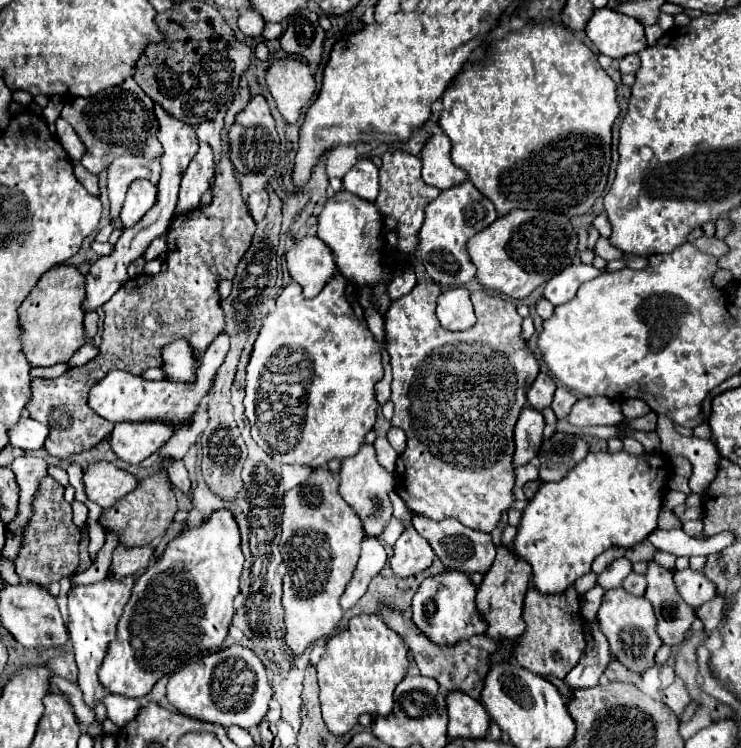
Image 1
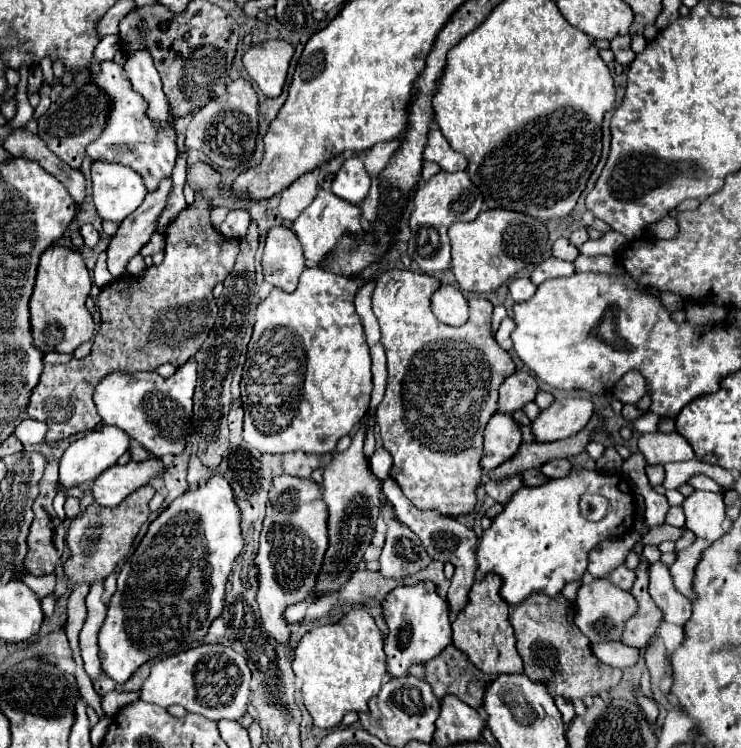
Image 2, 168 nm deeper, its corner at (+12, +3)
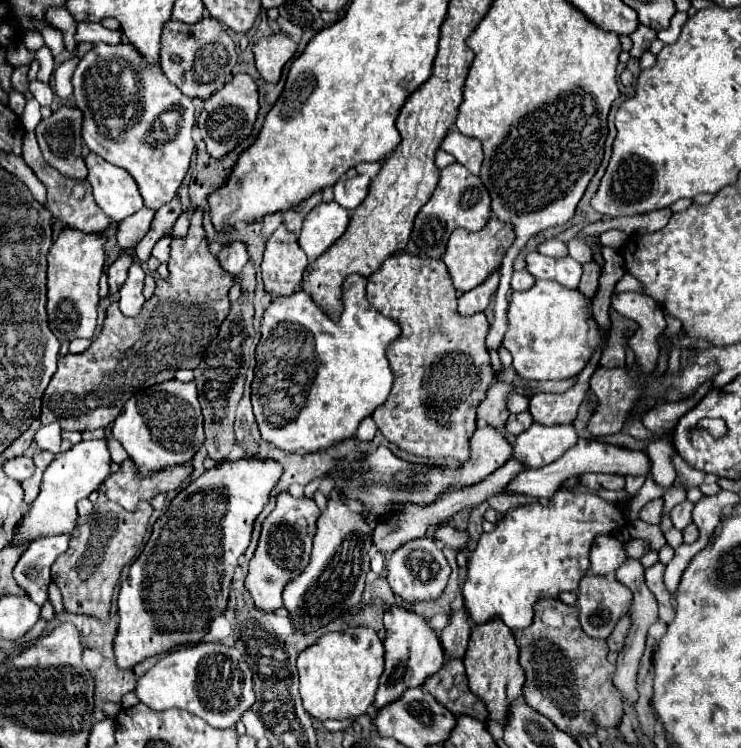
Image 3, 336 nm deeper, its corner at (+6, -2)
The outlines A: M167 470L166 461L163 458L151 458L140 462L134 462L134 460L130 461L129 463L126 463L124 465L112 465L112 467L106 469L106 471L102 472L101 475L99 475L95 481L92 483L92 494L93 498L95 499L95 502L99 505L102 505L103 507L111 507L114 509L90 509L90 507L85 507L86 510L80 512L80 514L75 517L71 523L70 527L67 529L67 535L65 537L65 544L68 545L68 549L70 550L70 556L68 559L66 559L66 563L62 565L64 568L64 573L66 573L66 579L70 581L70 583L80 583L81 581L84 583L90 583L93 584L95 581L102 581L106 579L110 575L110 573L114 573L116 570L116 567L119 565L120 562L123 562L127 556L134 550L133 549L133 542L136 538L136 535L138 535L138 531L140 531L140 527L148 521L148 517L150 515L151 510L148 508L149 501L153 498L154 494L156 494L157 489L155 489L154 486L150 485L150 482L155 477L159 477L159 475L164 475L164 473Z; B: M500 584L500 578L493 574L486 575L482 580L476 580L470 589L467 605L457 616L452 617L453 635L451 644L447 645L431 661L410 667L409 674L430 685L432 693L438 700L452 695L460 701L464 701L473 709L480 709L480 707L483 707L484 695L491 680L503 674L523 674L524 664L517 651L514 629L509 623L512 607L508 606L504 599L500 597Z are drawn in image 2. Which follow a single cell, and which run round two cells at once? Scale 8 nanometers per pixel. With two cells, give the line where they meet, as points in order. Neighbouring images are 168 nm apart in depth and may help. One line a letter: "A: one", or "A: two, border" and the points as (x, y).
A: two, border (149, 484), (136, 489), (113, 507)
B: two, border (451, 644), (471, 662), (491, 679)

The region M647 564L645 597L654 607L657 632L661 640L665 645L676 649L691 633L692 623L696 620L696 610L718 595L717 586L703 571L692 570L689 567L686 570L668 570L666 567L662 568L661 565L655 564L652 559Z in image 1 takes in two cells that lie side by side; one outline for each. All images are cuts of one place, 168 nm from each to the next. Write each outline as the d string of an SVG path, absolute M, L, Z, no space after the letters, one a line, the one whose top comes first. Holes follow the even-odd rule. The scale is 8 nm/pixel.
M652 559L647 564L645 597L654 607L661 640L676 649L691 633L697 611L681 599L673 579L673 570L662 568Z
M688 567L686 570L673 571L673 579L681 599L695 610L700 609L703 604L707 604L718 595L716 584L709 580L703 571Z

